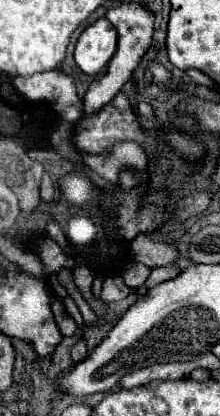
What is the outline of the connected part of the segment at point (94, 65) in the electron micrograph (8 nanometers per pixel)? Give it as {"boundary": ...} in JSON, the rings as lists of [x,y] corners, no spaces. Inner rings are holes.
{"boundary":[[[99,18],[79,36],[75,46],[75,62],[85,74],[97,76],[105,70],[115,48],[117,30],[111,26],[111,22],[107,22],[107,18]]]}

